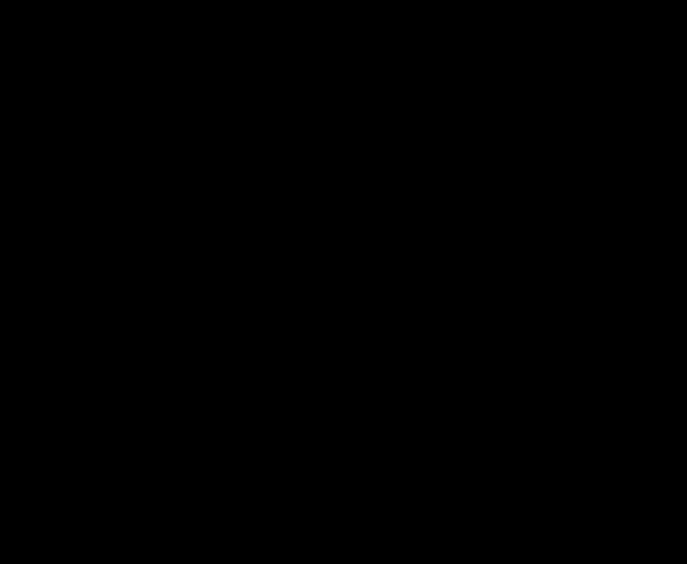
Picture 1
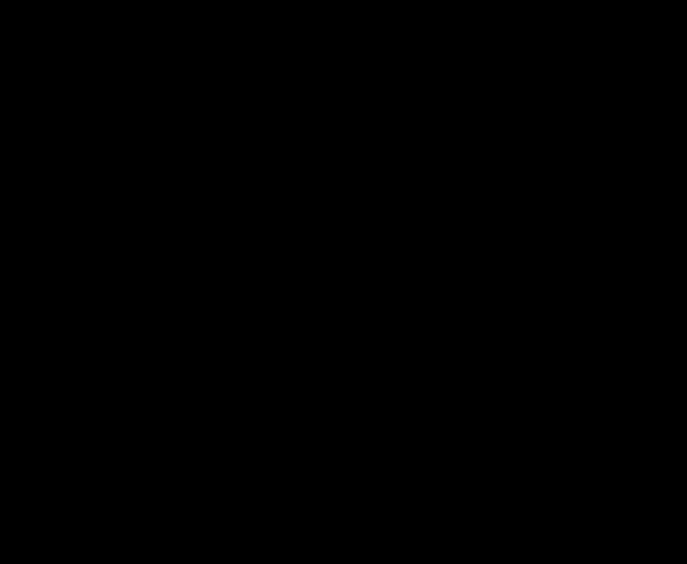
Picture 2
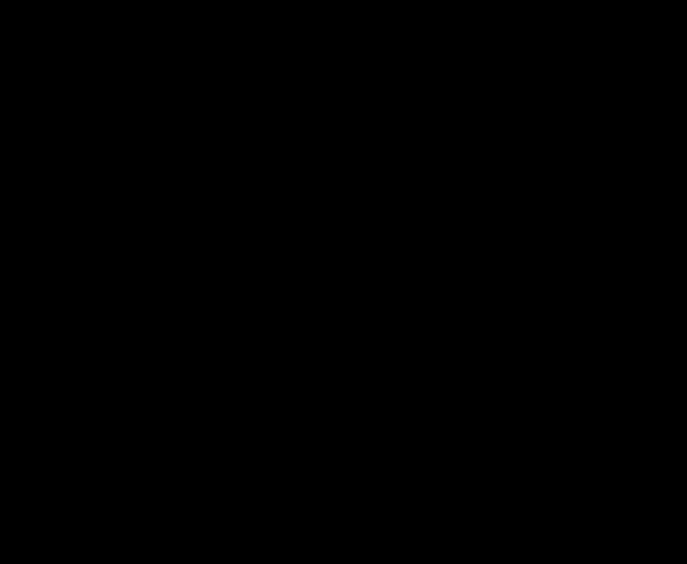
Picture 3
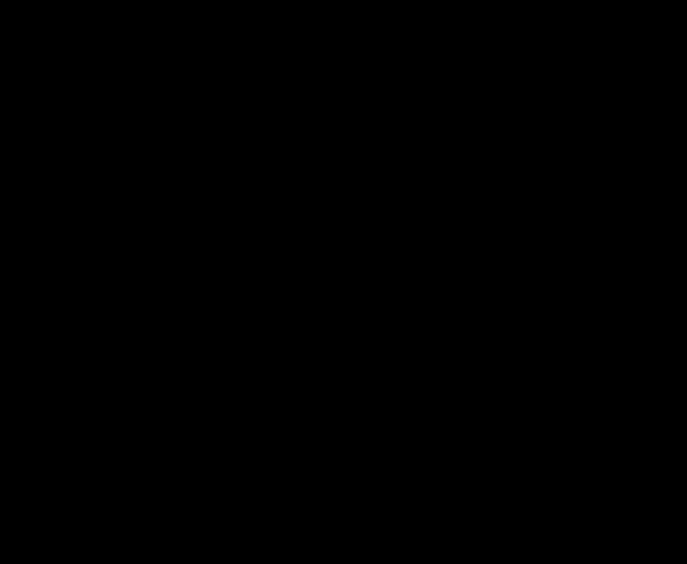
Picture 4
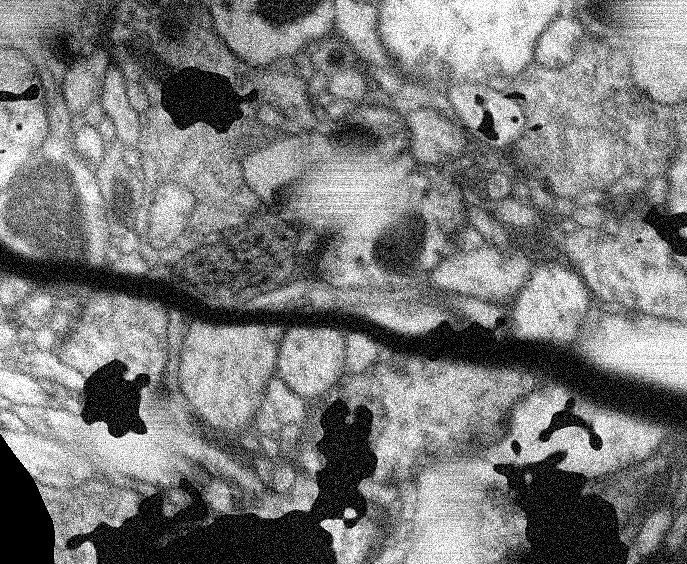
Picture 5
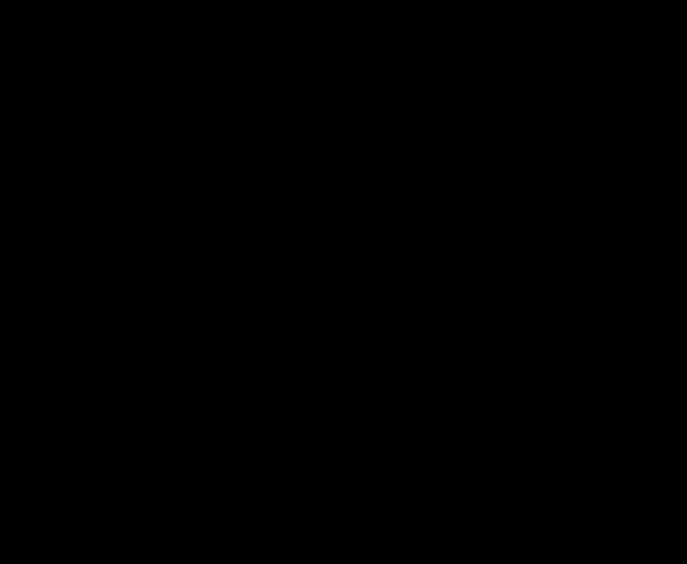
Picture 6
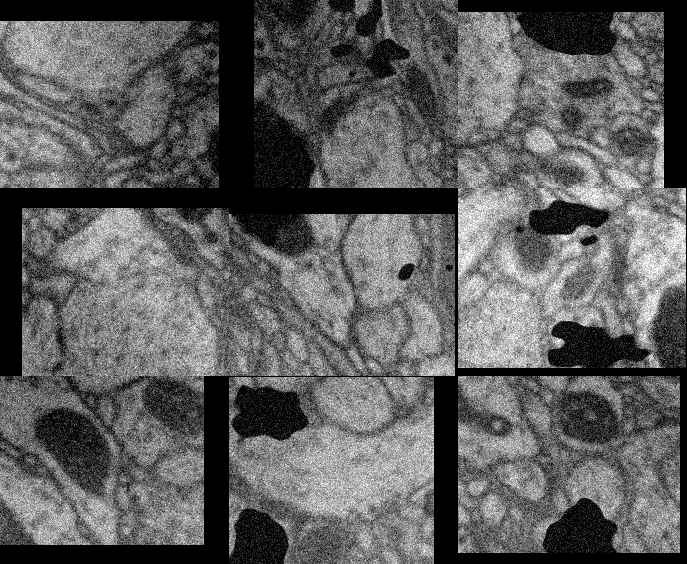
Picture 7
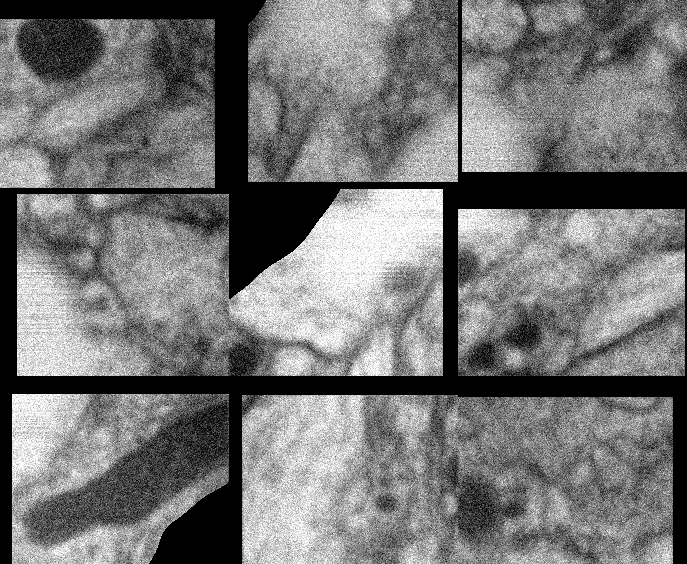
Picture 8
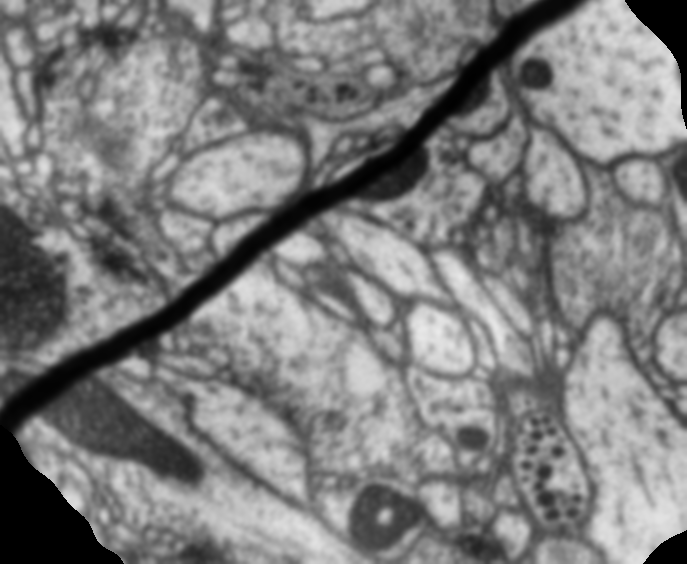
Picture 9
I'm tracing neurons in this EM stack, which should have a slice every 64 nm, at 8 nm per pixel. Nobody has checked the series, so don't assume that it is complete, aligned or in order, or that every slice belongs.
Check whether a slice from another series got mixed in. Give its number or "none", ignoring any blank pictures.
7

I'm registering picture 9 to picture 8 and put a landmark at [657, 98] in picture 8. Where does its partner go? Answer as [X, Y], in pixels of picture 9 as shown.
[74, 297]

